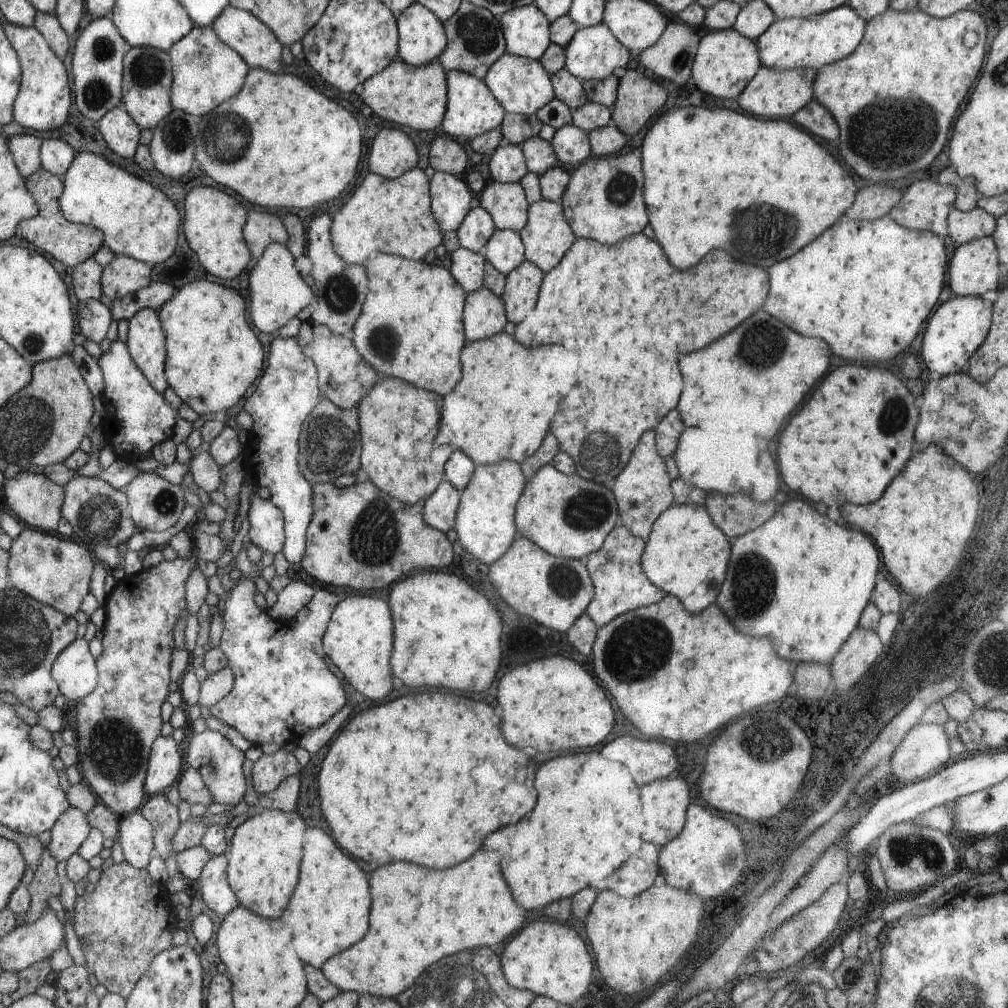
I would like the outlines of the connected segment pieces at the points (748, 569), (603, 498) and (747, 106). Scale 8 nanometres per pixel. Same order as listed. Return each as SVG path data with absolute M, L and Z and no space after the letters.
M790 500L766 526L734 537L734 562L728 562L716 603L734 618L734 624L744 634L774 638L774 646L778 646L782 658L797 663L829 665L853 630L858 628L862 610L870 602L880 570L880 556L874 543L854 526L834 524L818 514L808 502Z
M550 464L538 469L528 479L528 484L517 502L515 520L519 536L530 539L530 542L542 550L564 559L584 560L590 553L597 552L606 542L608 534L616 528L619 521L618 509L616 496L609 485L582 478L577 473L564 474Z
M762 65L753 80L745 86L740 96L736 98L736 102L748 114L754 114L754 116L760 116L760 118L778 120L790 118L797 110L804 109L814 98L813 82L816 80L816 74L815 68L780 70Z

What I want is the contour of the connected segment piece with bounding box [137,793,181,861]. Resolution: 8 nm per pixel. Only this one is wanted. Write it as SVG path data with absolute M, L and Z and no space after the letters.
M160 793L151 796L137 811L153 826L153 846L158 856L164 861L174 856L173 836L181 823L178 807L167 799L166 793Z

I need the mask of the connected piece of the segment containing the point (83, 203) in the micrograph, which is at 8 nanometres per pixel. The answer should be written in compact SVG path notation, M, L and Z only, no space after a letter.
M81 151L63 180L62 214L71 223L101 230L104 244L115 255L125 254L153 266L170 258L176 250L182 218L170 198L144 178L130 174L112 161L108 162L103 155Z

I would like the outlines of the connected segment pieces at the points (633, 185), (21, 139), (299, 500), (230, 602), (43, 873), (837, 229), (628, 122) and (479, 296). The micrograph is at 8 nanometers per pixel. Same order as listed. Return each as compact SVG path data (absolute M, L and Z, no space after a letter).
M638 152L605 157L590 157L570 174L569 186L561 198L565 217L577 237L616 244L626 236L638 234L648 224L646 204L642 200L643 164Z
M14 135L8 139L22 174L27 177L36 173L42 167L41 146L43 140L33 135Z
M276 334L268 350L269 362L261 374L261 381L244 402L243 409L253 418L251 429L258 440L258 448L250 452L250 456L244 456L243 463L246 474L250 474L260 487L270 489L272 502L282 511L285 522L282 552L292 565L302 561L307 530L315 512L312 484L300 472L298 464L298 439L304 422L324 396L317 365L304 353L296 338L282 338Z
M237 573L235 577L237 584L227 593L226 601L224 600L222 617L225 627L219 645L226 655L227 666L230 667L235 681L232 690L222 700L209 706L209 711L220 722L236 728L252 746L272 743L283 746L289 742L295 743L302 734L324 724L346 704L346 692L340 680L326 666L327 656L323 649L323 634L334 607L339 603L339 597L330 590L318 589L312 600L303 606L293 619L281 621L273 619L267 611L261 610L254 603L254 591L257 590L254 580L248 580Z
M46 848L42 853L40 864L35 870L34 878L27 886L31 903L24 920L20 922L20 926L36 922L43 915L43 912L49 909L48 898L58 897L61 893L61 882L56 871L57 861L55 856Z
M889 215L871 221L855 221L846 217L842 218L842 222L838 222L838 226L830 226L830 230L826 230L826 234L822 234L822 238L818 238L818 242L810 242L810 246L806 246L806 250L800 250L798 254L794 254L794 258L786 258L786 260L768 268L770 294L768 294L764 310L768 314L774 314L774 318L782 318L782 322L786 322L786 326L794 326L794 330L798 330L800 334L816 336L816 338L822 338L824 342L830 342L830 346L834 346L834 354L844 360L886 362L898 354L902 356L902 352L908 352L908 346L912 344L912 340L918 336L918 332L924 328L924 324L927 324L926 320L931 317L932 310L936 308L942 288L946 284L946 266L949 266L946 248L944 248L940 237L930 231L902 226Z
M626 68L626 74L619 77L611 124L632 136L660 112L668 92L658 82L646 78L638 68Z
M482 287L468 293L462 324L468 343L492 337L496 332L504 331L506 326L505 303L488 287Z

